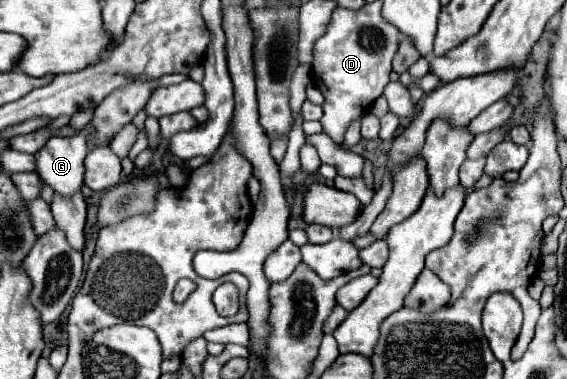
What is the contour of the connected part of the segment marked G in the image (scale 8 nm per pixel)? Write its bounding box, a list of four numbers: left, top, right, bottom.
[36,132,86,198]

